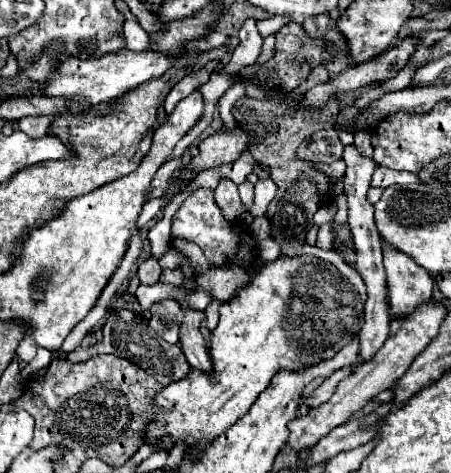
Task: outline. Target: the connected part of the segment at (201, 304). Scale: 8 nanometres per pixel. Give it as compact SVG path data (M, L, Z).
M194 290L194 294L190 294L190 306L194 306L196 310L204 310L210 302L212 298L208 296L206 290Z

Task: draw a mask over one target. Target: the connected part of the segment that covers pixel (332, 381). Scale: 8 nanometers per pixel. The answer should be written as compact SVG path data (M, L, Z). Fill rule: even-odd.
M346 366L346 368L342 368L342 370L336 370L332 376L328 376L328 378L322 382L322 386L320 386L320 388L316 388L316 392L314 392L310 398L306 398L308 406L316 408L316 406L320 406L320 404L328 402L328 400L332 398L332 394L334 394L334 390L336 390L338 382L340 382L342 378L348 378L350 374L352 374L352 368L350 368L350 366Z

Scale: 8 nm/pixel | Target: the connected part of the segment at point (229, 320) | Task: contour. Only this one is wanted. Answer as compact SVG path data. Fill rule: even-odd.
M282 254L266 262L236 298L220 306L220 322L210 338L214 372L206 376L192 370L186 380L174 382L158 392L154 404L166 412L160 412L148 422L144 438L154 442L170 434L174 442L184 440L186 448L198 446L202 450L206 442L212 442L250 410L278 370L302 370L332 358L358 336L362 318L364 304L360 296L330 262L308 254L294 258ZM296 318L300 318L296 328L302 332L294 332Z

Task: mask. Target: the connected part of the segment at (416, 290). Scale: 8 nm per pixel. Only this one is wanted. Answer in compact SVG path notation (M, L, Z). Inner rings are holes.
M384 246L384 268L388 274L388 302L392 316L406 316L418 304L432 298L432 276L408 254Z

